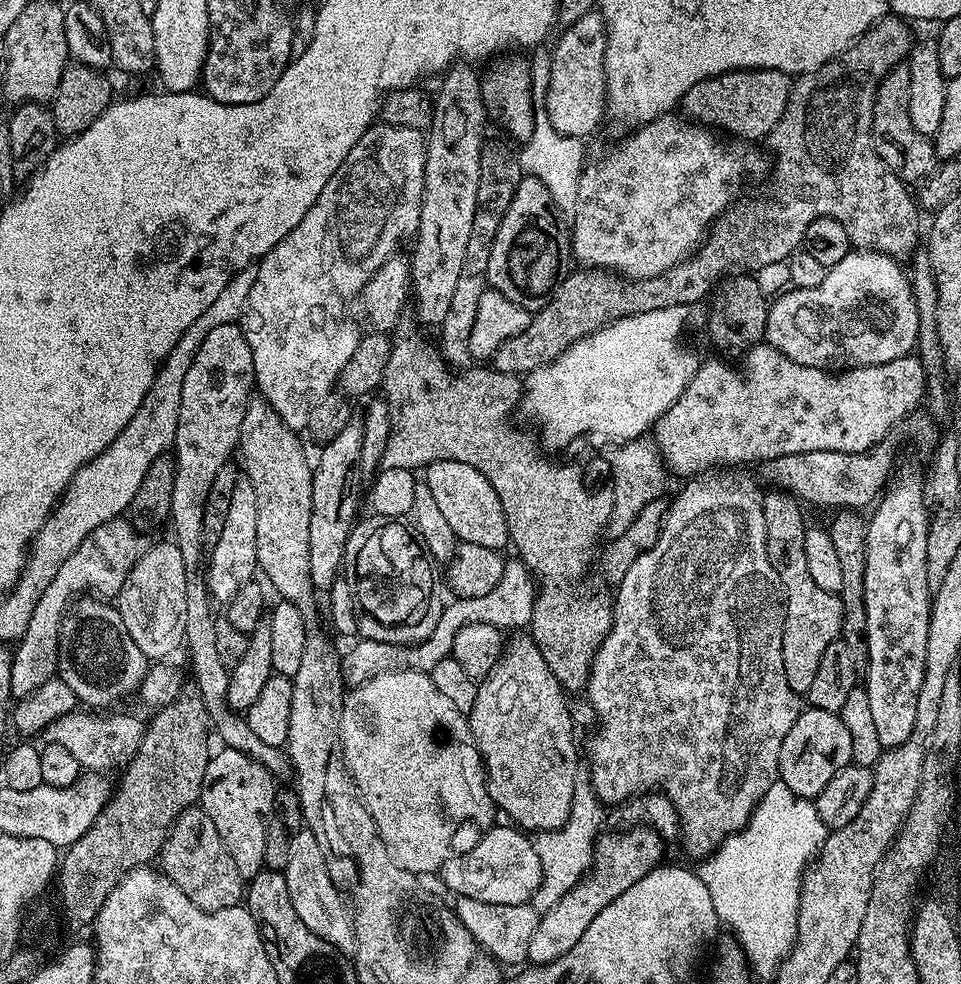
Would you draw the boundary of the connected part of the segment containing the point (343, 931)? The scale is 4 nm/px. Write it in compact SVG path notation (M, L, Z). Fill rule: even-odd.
M301 830L289 835L288 861L283 873L298 918L302 918L302 922L310 931L334 947L341 950L351 949L356 942L356 929L350 908L345 897L343 900L336 889L334 873L326 862L322 846L318 846L318 838L314 838L312 832Z

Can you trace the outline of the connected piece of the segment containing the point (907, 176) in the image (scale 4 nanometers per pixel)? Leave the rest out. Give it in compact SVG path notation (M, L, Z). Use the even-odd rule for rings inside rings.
M907 63L894 65L876 92L872 115L872 137L882 162L890 166L890 170L899 180L920 182L933 175L938 164L936 145L929 137L918 134L918 130L914 130L914 121L910 118L910 70Z

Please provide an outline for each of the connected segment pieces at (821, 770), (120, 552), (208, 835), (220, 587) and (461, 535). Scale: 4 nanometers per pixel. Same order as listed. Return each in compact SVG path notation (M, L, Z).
M808 706L801 711L794 726L790 726L786 742L782 742L778 780L794 790L794 794L815 798L822 794L822 790L826 790L826 782L830 782L830 778L834 778L838 770L851 763L850 733L846 731L842 718L835 712Z
M117 518L95 528L84 539L82 546L78 546L78 550L74 550L74 554L70 554L70 558L66 558L62 566L58 566L54 582L50 582L50 586L42 590L42 598L38 598L38 606L30 616L30 626L26 626L26 634L15 645L10 674L13 693L33 692L57 675L60 662L60 625L70 605L85 594L96 598L119 597L130 570L146 551L143 539L145 537L127 519Z
M202 807L188 808L176 819L160 851L158 864L164 875L169 876L174 882L174 886L178 886L178 890L182 890L182 894L186 894L186 898L190 898L190 902L194 902L194 906L202 910L217 912L235 908L245 899L246 881L242 878L242 874L238 874L238 866L234 866L234 858L230 858L218 830L214 830L214 822L210 822L210 814L206 814L206 810Z
M240 478L231 495L230 512L226 517L226 524L216 544L211 547L206 566L206 583L213 601L227 602L230 598L234 598L234 594L238 594L238 590L242 590L242 586L246 586L257 575L257 538L258 498L251 481Z
M450 459L433 460L427 465L424 483L427 485L438 505L438 510L445 516L450 530L454 531L457 541L470 545L486 546L496 551L509 545L509 528L502 510L501 499L494 491L494 486L480 470L464 462Z

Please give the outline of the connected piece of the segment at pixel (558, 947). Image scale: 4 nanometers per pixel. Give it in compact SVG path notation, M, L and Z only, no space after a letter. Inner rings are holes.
M640 828L633 832L608 832L596 841L596 850L592 853L592 866L585 876L576 883L573 888L554 906L550 911L543 913L538 922L538 930L534 930L534 938L530 940L530 950L528 951L528 960L533 965L549 964L562 954L566 954L576 943L578 938L598 918L598 914L614 898L626 894L638 878L642 878L651 868L657 867L661 863L664 848L660 845L661 837L644 836Z

